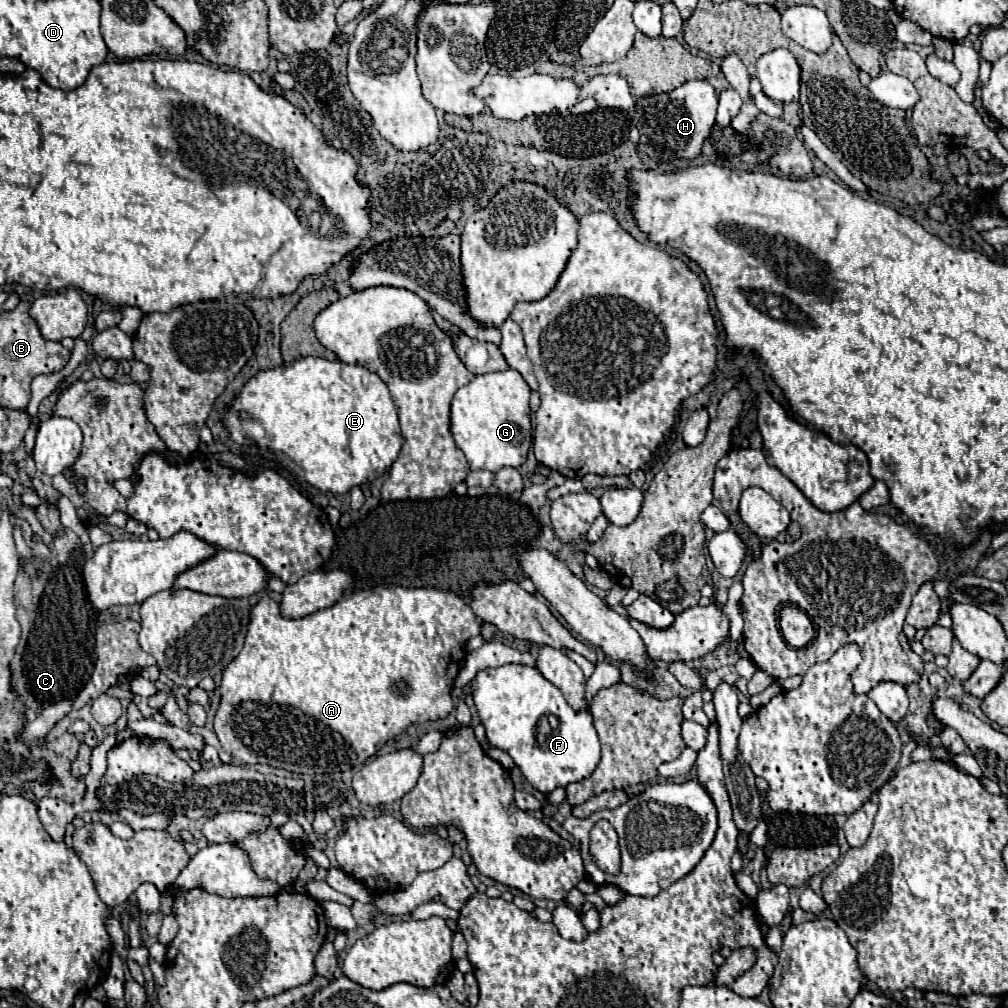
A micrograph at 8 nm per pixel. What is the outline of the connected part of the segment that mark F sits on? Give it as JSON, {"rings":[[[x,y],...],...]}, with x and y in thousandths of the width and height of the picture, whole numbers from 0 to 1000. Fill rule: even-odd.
{"rings":[[[500,659],[496,663],[480,663],[466,677],[466,687],[474,710],[482,722],[484,736],[492,742],[502,744],[508,750],[510,758],[520,768],[520,772],[538,788],[544,788],[556,780],[562,782],[567,776],[581,774],[595,756],[595,736],[593,728],[589,726],[587,708],[581,704],[569,706],[565,698],[562,698],[558,687],[548,677],[544,677],[534,663],[526,663],[520,659]]]}

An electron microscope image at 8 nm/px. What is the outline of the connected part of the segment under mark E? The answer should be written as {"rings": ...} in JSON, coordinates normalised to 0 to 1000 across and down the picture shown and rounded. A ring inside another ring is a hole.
{"rings":[[[315,353],[296,355],[288,361],[278,361],[250,373],[232,397],[218,407],[218,417],[230,438],[248,440],[270,446],[282,462],[319,488],[341,490],[351,482],[365,480],[385,468],[399,444],[395,407],[385,389],[385,383],[365,365],[345,363],[337,357]]]}

